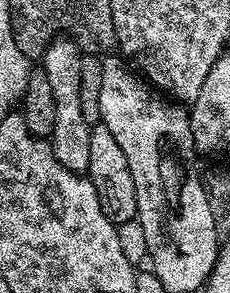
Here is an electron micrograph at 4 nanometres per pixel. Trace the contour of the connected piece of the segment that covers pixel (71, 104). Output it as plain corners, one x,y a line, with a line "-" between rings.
66,36
56,38
43,54
41,69
49,79
49,85
53,88
53,108
57,108
57,117
53,119
53,132
49,139
53,156
57,156
57,160
61,160
61,164
65,164
65,168
76,172
86,171
89,164
89,132
92,123
87,122
81,113
81,51
78,44

